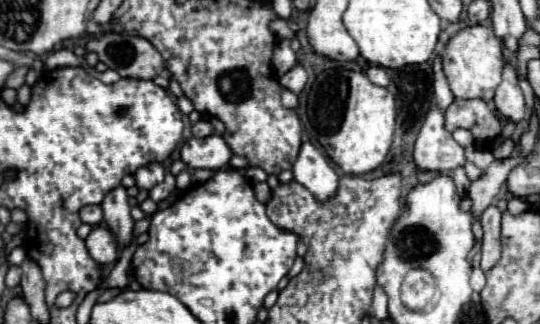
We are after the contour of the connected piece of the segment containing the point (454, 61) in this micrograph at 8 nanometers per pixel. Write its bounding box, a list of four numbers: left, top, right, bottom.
[443,26,505,102]

